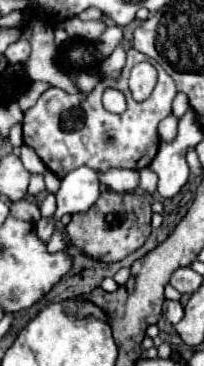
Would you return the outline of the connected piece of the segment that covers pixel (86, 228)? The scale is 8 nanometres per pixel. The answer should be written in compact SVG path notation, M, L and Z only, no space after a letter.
M102 191L98 201L88 211L72 215L72 221L66 225L66 233L76 249L84 251L94 259L112 263L124 259L126 255L130 255L146 243L150 235L150 219L152 209L150 203L144 201L144 197L132 193Z

